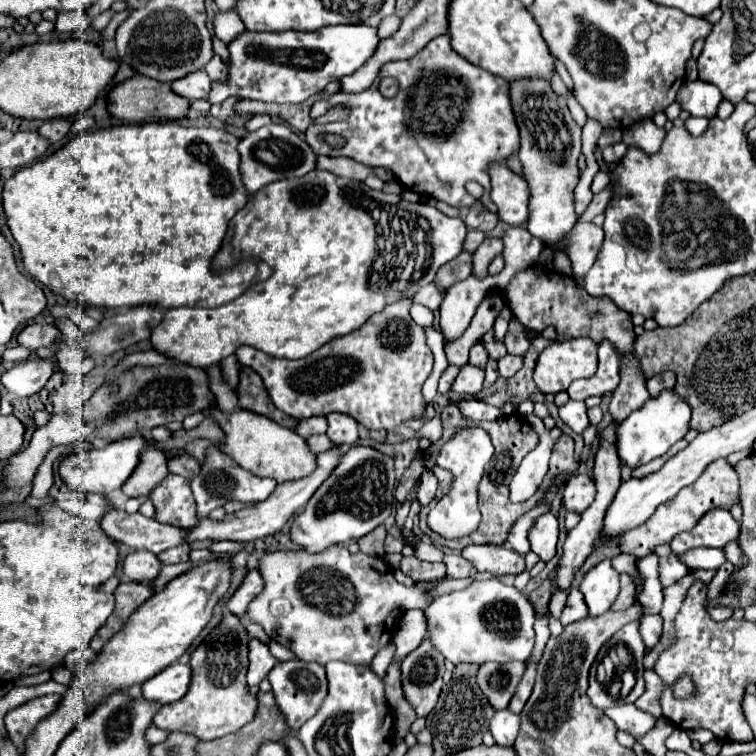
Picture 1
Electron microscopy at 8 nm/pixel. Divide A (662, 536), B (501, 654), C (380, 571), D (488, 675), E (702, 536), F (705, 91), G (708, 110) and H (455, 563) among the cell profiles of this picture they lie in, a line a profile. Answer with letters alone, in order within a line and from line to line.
A
B
C
D
E
F G
H

